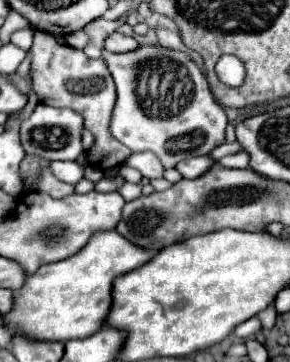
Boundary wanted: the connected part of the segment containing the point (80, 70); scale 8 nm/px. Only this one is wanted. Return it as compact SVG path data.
M40 30L34 34L30 56L32 56L30 60L32 88L38 100L48 106L76 110L78 114L84 116L84 126L94 134L96 142L88 152L90 166L104 170L108 166L122 164L132 152L110 134L110 114L116 102L116 86L114 80L110 78L110 70L106 62L102 58L92 60L82 50L76 50L72 46L60 46L50 34Z

